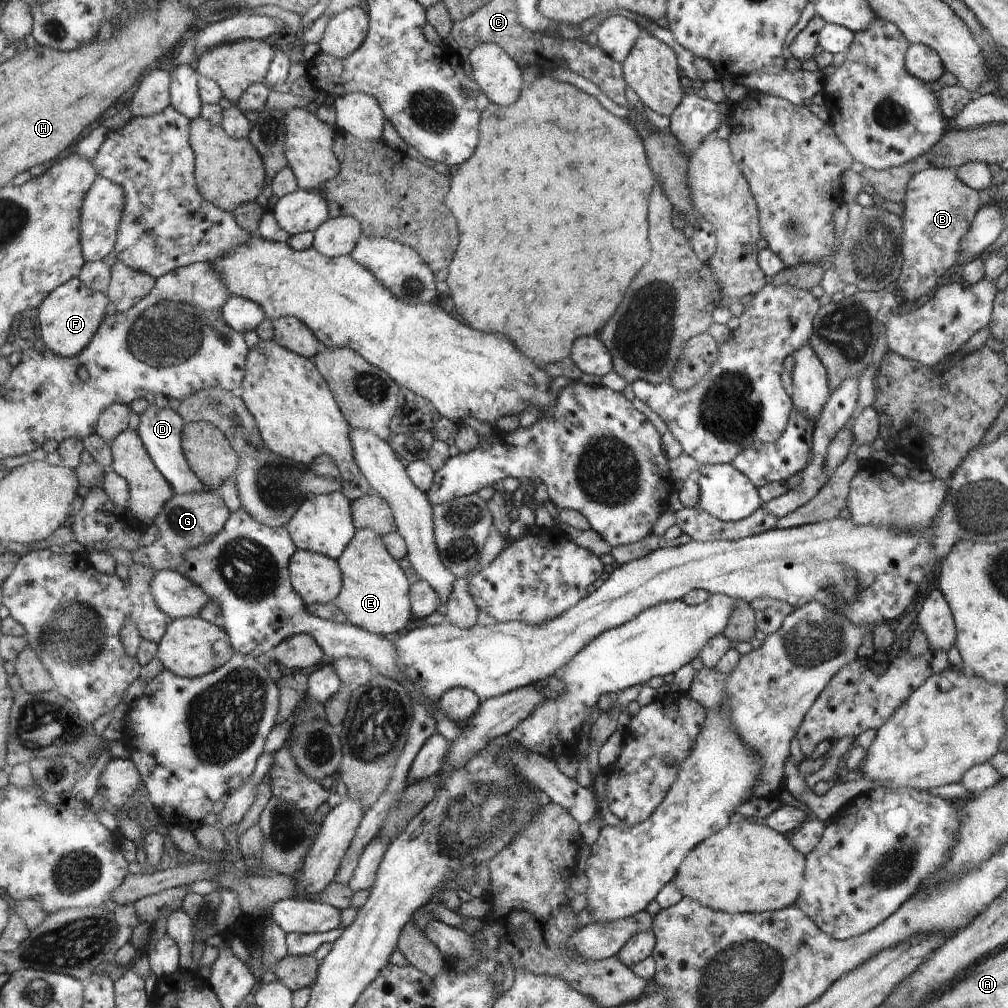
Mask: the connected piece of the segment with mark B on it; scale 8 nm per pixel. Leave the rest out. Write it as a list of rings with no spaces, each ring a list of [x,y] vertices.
[[[930,167],[917,172],[908,181],[902,220],[900,246],[902,266],[897,286],[904,291],[903,299],[914,302],[914,306],[930,298],[938,286],[938,280],[958,264],[963,237],[974,224],[980,198],[978,190],[958,178],[952,167]]]

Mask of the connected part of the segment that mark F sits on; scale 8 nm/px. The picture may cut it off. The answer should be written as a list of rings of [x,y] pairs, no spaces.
[[[80,277],[57,288],[38,309],[41,314],[43,339],[49,350],[65,357],[82,354],[101,330],[110,301],[109,295],[96,292]]]

